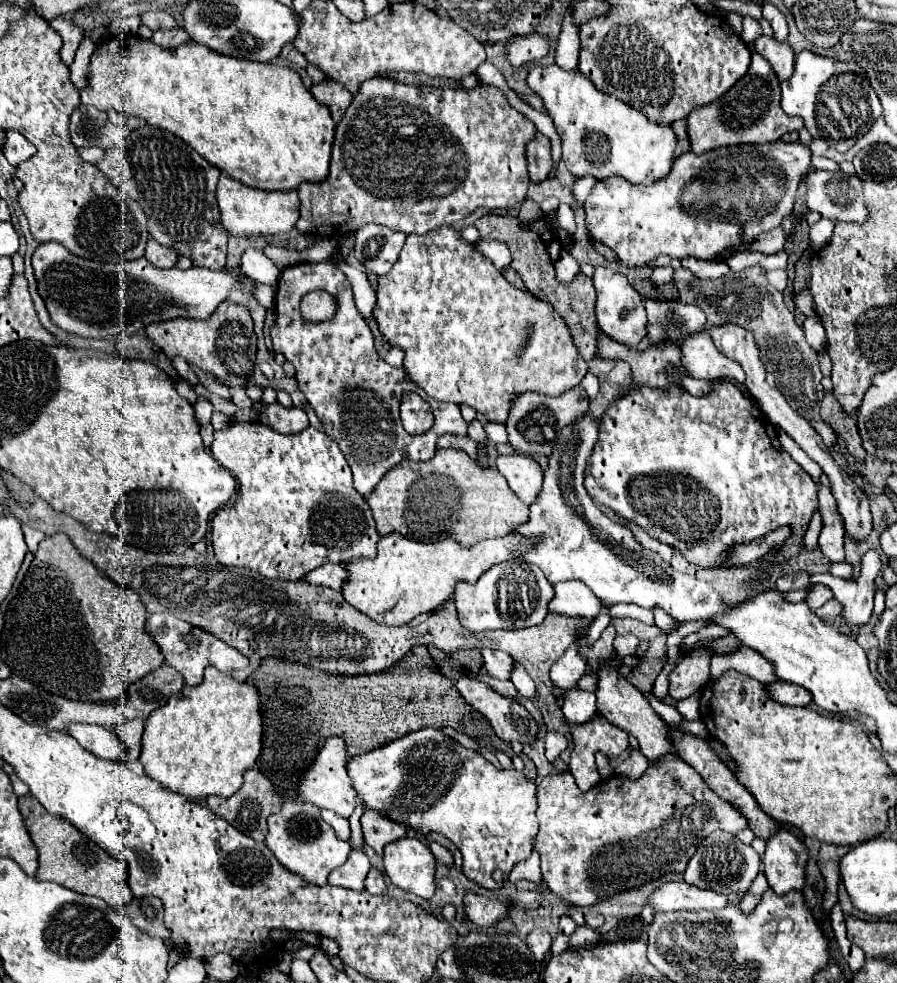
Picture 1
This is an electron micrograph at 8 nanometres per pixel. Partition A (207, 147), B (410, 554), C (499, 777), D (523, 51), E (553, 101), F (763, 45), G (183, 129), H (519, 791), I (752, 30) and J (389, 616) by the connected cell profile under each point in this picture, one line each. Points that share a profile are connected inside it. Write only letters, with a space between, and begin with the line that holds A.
A G
B J
C H
D
E
F
I

